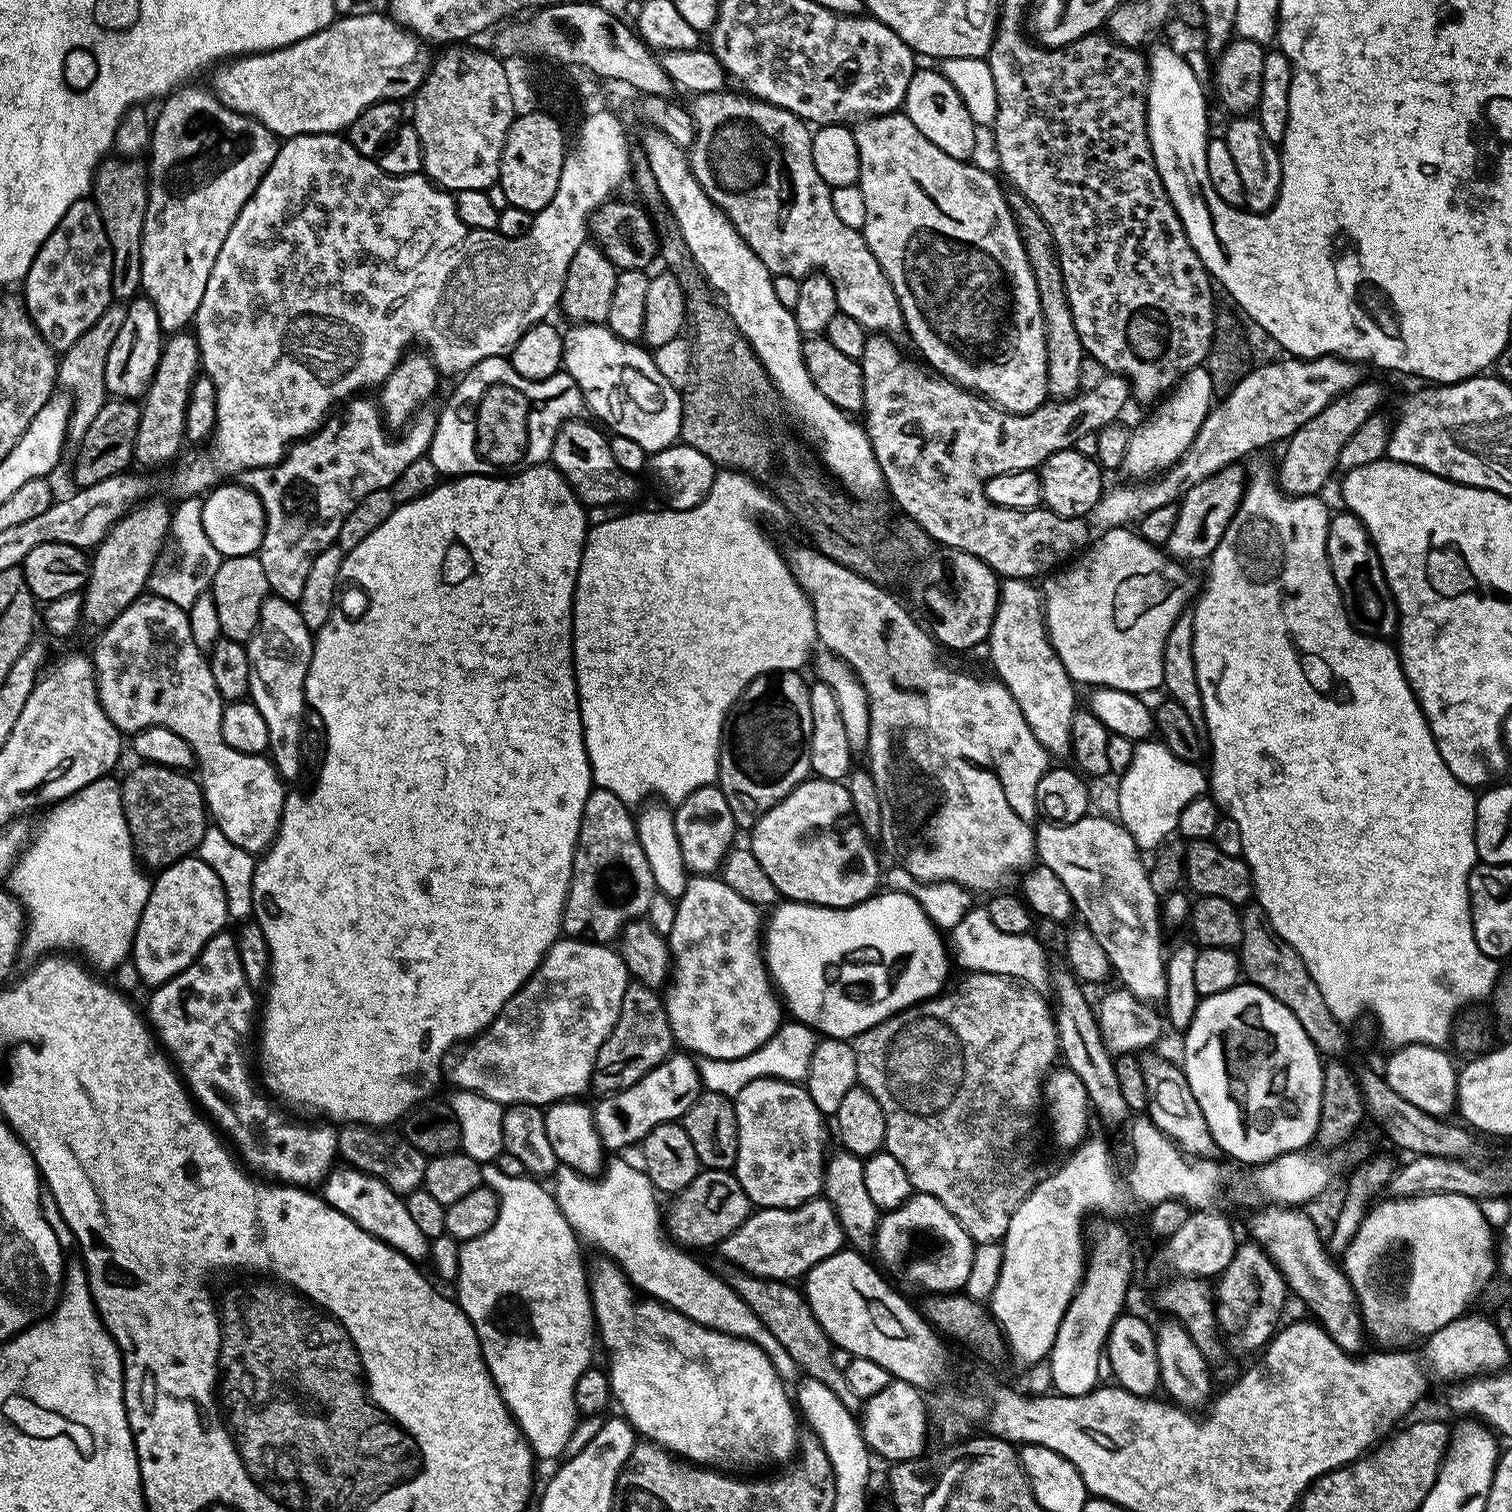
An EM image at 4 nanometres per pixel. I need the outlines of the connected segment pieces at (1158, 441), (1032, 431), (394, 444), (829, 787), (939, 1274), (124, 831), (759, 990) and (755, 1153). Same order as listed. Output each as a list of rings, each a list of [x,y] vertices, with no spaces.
[[[1201,366],[1190,369],[1172,389],[1170,395],[1155,405],[1156,413],[1149,420],[1142,421],[1137,428],[1131,429],[1132,437],[1126,446],[1123,471],[1128,471],[1132,476],[1151,477],[1171,468],[1198,434],[1213,404],[1212,379],[1207,368]]]
[[[884,334],[869,335],[865,342],[865,352],[859,358],[860,369],[862,370],[862,390],[864,391],[862,423],[867,431],[868,440],[872,443],[874,457],[877,458],[878,466],[881,467],[887,495],[892,495],[893,502],[904,511],[901,513],[903,513],[907,519],[918,522],[918,526],[922,526],[922,530],[928,536],[929,541],[936,543],[937,540],[937,545],[945,548],[957,548],[966,554],[974,554],[974,558],[978,558],[983,564],[990,565],[993,572],[1009,580],[1032,580],[1040,575],[1040,577],[1043,577],[1045,574],[1059,569],[1065,562],[1071,561],[1073,557],[1089,547],[1090,535],[1088,536],[1088,528],[1084,525],[1085,521],[1083,519],[1077,518],[1068,520],[1064,516],[1049,512],[1048,509],[1043,506],[1033,508],[1026,512],[1014,510],[1013,508],[1000,508],[997,504],[992,504],[988,501],[988,496],[984,492],[984,486],[990,478],[1001,476],[1007,472],[1026,472],[1039,469],[1040,465],[1044,463],[1044,460],[1050,458],[1050,454],[1073,447],[1084,436],[1099,432],[1100,429],[1104,428],[1107,424],[1117,423],[1117,421],[1121,419],[1120,411],[1122,411],[1127,404],[1130,404],[1130,385],[1128,381],[1122,376],[1105,374],[1102,378],[1102,382],[1098,383],[1098,386],[1088,391],[1081,391],[1079,394],[1068,399],[1057,399],[1055,402],[1045,402],[1043,406],[1036,408],[1033,412],[1026,412],[1023,414],[1005,412],[1004,409],[997,408],[996,405],[990,403],[985,396],[980,396],[968,388],[963,388],[960,384],[955,384],[953,380],[947,380],[945,376],[932,371],[931,368],[925,366],[923,363],[917,362],[917,364],[915,364],[912,360],[904,360],[903,354],[900,353],[899,346],[892,340],[895,339],[889,338]]]
[[[364,398],[349,399],[339,411],[329,415],[321,423],[325,424],[313,436],[312,433],[305,435],[302,442],[291,445],[279,464],[254,468],[243,473],[244,487],[251,488],[254,494],[258,494],[264,507],[266,526],[258,555],[262,562],[262,570],[266,570],[266,582],[271,595],[281,596],[284,600],[293,602],[300,601],[310,565],[314,558],[318,558],[318,554],[322,554],[322,550],[336,543],[338,530],[342,530],[342,522],[346,522],[346,514],[350,514],[350,510],[354,510],[354,506],[358,506],[358,502],[362,502],[366,494],[374,490],[391,488],[398,474],[402,474],[402,470],[406,470],[410,462],[425,456],[432,445],[437,418],[435,411],[417,412],[399,433],[400,440],[392,441],[388,437],[390,432],[377,401],[360,399]]]
[[[819,778],[803,780],[793,792],[782,798],[782,802],[778,802],[778,806],[771,808],[756,823],[750,836],[750,847],[754,858],[758,858],[758,866],[766,870],[777,893],[789,901],[821,904],[824,908],[853,908],[855,904],[877,895],[881,887],[882,865],[876,861],[876,852],[872,849],[875,847],[856,820],[847,783]]]
[[[913,1194],[893,1212],[883,1213],[876,1228],[874,1248],[880,1251],[879,1263],[893,1281],[925,1288],[928,1294],[959,1293],[970,1278],[974,1242],[958,1218],[933,1196]]]
[[[101,778],[90,782],[67,800],[59,801],[49,811],[53,812],[45,818],[44,825],[37,832],[35,829],[30,843],[16,859],[6,887],[24,908],[24,956],[26,954],[32,956],[31,958],[40,958],[57,950],[71,950],[73,953],[81,952],[76,954],[96,970],[116,968],[123,960],[125,963],[129,959],[132,939],[142,918],[146,898],[152,889],[152,880],[140,873],[142,868],[123,816],[120,787],[112,778]]]
[[[712,874],[693,875],[688,881],[685,893],[682,894],[680,899],[676,900],[674,930],[670,930],[670,934],[666,938],[668,948],[672,951],[672,970],[670,973],[670,983],[667,985],[662,999],[666,1006],[666,1014],[670,1018],[672,1039],[681,1049],[687,1050],[700,1058],[738,1059],[744,1055],[754,1053],[781,1028],[782,1018],[780,1018],[780,1012],[782,1016],[782,1001],[773,985],[772,977],[768,974],[768,965],[764,962],[762,951],[762,916],[760,920],[760,912],[761,909],[757,905],[746,902],[746,899],[742,898],[742,894],[734,894],[734,890],[730,890],[730,886],[726,886],[724,879],[717,878]]]
[[[764,1076],[757,1080],[746,1082],[746,1086],[737,1092],[734,1097],[736,1106],[736,1117],[738,1118],[738,1158],[734,1175],[738,1178],[738,1182],[742,1186],[742,1190],[746,1190],[749,1200],[752,1201],[756,1208],[774,1208],[783,1210],[786,1208],[800,1207],[808,1200],[813,1200],[819,1197],[824,1190],[824,1170],[826,1157],[829,1155],[828,1150],[828,1132],[830,1136],[830,1128],[826,1123],[826,1117],[823,1112],[818,1110],[818,1106],[814,1106],[814,1098],[810,1098],[807,1087],[803,1083],[794,1081],[780,1080],[778,1077]]]

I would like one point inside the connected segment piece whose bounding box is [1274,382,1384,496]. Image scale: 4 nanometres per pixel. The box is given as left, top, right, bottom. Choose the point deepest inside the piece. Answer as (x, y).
(1312, 454)

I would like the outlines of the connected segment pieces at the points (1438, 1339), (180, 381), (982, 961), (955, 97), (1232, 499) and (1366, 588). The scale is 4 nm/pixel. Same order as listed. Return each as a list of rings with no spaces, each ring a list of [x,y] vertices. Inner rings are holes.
[[[1465,1314],[1456,1317],[1454,1322],[1432,1333],[1425,1339],[1422,1358],[1431,1374],[1438,1380],[1462,1380],[1483,1374],[1501,1371],[1510,1360],[1510,1353],[1502,1341],[1493,1319]]]
[[[183,330],[173,332],[165,339],[164,349],[158,362],[158,370],[150,382],[148,392],[142,398],[142,407],[140,409],[140,421],[138,422],[138,438],[136,439],[135,459],[141,460],[144,464],[164,464],[167,460],[175,461],[181,455],[185,447],[186,437],[184,427],[186,426],[186,406],[190,398],[192,383],[196,381],[198,373],[201,371],[200,347],[196,341],[195,335],[191,331]]]
[[[972,907],[950,930],[948,940],[953,961],[964,968],[966,972],[982,972],[1002,974],[1013,977],[1023,984],[1028,984],[1039,993],[1045,993],[1050,986],[1050,969],[1046,954],[1041,944],[1032,937],[1031,933],[1022,935],[1005,934],[998,930],[990,919],[985,907]]]
[[[917,67],[906,89],[902,111],[905,116],[910,118],[910,122],[914,122],[914,126],[918,126],[918,130],[922,130],[922,134],[926,134],[926,138],[930,138],[930,142],[934,142],[934,146],[938,146],[938,150],[946,150],[946,154],[950,154],[950,158],[955,160],[968,160],[971,157],[971,152],[976,148],[978,126],[970,118],[970,110],[966,110],[958,90],[954,90],[954,86],[950,86],[943,71],[936,69],[935,72],[932,68]]]
[[[1229,466],[1185,492],[1178,501],[1174,530],[1170,530],[1166,545],[1168,555],[1173,560],[1181,562],[1207,561],[1218,542],[1227,537],[1228,523],[1231,522],[1240,500],[1244,497],[1245,487],[1246,472],[1243,472],[1240,466]]]
[[[1340,510],[1337,516],[1335,513],[1329,519],[1326,546],[1328,547],[1328,565],[1340,591],[1349,622],[1363,636],[1395,637],[1398,632],[1396,600],[1392,596],[1387,578],[1384,576],[1384,567],[1380,556],[1372,547],[1372,539],[1367,526],[1353,512]]]

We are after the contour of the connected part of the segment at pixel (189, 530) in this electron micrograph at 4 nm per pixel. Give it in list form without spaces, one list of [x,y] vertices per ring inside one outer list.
[[[185,497],[180,500],[177,508],[173,509],[170,534],[178,546],[178,564],[167,570],[163,564],[153,569],[148,580],[149,591],[156,596],[164,597],[174,602],[180,609],[187,611],[194,604],[196,598],[211,589],[212,580],[221,565],[223,556],[215,550],[210,538],[206,538],[202,530],[202,506],[201,497]]]

